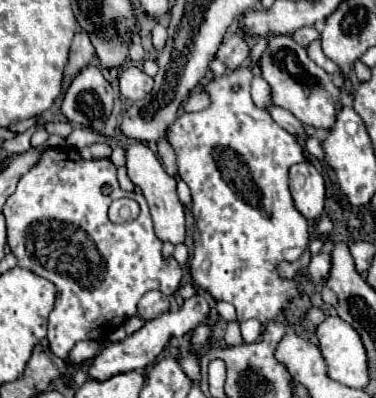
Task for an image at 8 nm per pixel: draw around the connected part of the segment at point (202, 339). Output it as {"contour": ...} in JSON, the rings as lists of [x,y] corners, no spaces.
{"contour":[[[199,325],[193,333],[191,333],[191,347],[205,347],[209,345],[209,337],[211,337],[211,329],[207,325]]]}

